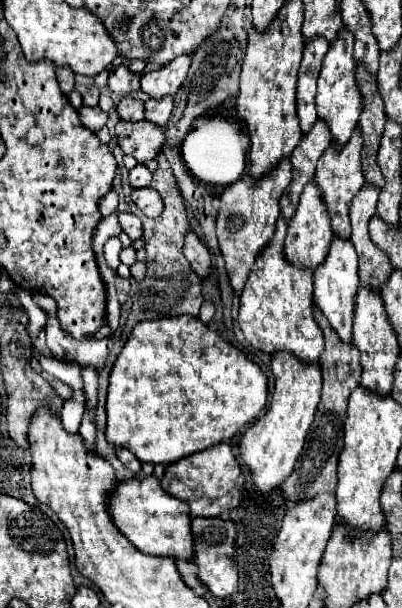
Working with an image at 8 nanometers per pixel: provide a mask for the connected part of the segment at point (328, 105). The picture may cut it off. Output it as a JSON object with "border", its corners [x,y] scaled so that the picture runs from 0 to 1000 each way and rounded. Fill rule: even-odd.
{"border":[[[848,48],[843,64],[818,77],[818,87],[803,97],[803,110],[789,137],[789,189],[813,202],[823,215],[823,232],[838,248],[848,248],[853,238],[863,238],[863,232],[873,229],[873,219],[888,209],[898,176],[903,176],[903,169],[893,169],[893,146],[883,137],[888,104],[878,97],[878,71],[883,71],[878,54]]]}

